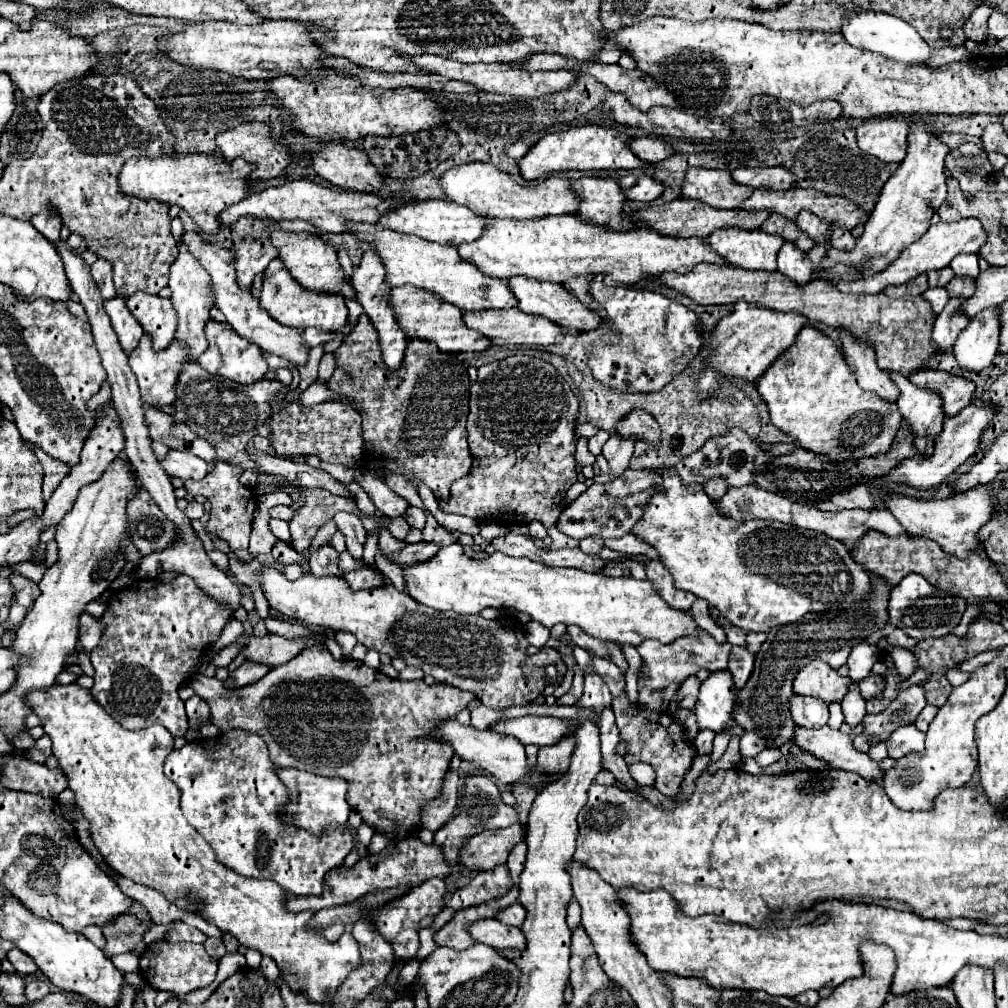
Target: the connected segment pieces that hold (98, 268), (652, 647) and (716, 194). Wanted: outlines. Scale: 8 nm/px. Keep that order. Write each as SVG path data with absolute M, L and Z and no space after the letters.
M98 258L92 264L92 276L94 276L94 282L98 284L104 300L110 300L110 298L116 296L114 280L112 280L112 262L108 262L104 258Z
M698 630L696 636L682 636L672 644L660 644L654 640L640 644L640 656L644 660L646 678L638 680L638 688L650 688L650 690L664 690L674 682L684 682L688 676L696 674L698 670L707 669L710 672L726 669L728 656L732 646L728 642L718 644L706 630Z
M690 168L682 186L682 198L700 200L704 204L736 210L740 204L750 198L754 188L736 184L730 170L708 170L708 168Z

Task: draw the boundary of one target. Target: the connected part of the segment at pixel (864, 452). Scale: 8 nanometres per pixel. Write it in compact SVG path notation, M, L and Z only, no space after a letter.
M804 326L796 342L784 352L758 380L758 392L766 400L770 410L770 420L782 432L794 436L802 448L814 454L826 454L834 462L844 462L848 458L876 456L878 452L888 452L894 436L900 428L902 414L894 402L880 398L874 392L866 392L858 386L854 370L848 366L842 350L818 328Z

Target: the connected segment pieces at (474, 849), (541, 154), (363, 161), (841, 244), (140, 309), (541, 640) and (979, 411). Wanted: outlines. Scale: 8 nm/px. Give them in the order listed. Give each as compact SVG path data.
M520 824L502 830L484 830L466 840L458 852L458 864L468 870L492 870L498 864L504 864L512 846L520 842L524 830Z
M578 126L570 128L564 132L554 132L546 134L540 138L524 158L518 160L518 168L524 180L538 180L542 176L554 174L554 172L564 172L564 170L634 170L634 168L644 168L646 162L640 162L630 146L630 138L616 128L610 126Z
M328 142L324 144L322 152L314 158L314 170L320 178L332 182L334 186L346 188L346 190L358 190L358 192L378 192L382 188L382 174L374 168L374 164L368 160L366 152L346 148L342 142Z
M834 226L834 232L830 236L830 242L834 248L838 250L852 250L854 244L856 244L856 238L850 234L848 228L844 226Z
M132 294L126 300L128 310L144 326L144 332L152 336L154 350L164 350L174 340L178 326L176 310L168 298L150 294Z
M528 622L526 624L526 638L528 638L528 642L532 646L540 648L540 646L544 646L548 642L550 630L544 628L544 626L540 626L540 622Z
M966 406L964 412L960 412L958 416L946 418L944 420L944 428L940 432L940 436L936 438L936 448L932 452L932 456L924 456L924 454L916 454L914 458L904 460L902 464L898 464L894 470L890 470L888 478L894 482L906 482L914 488L920 490L928 490L932 486L940 486L950 474L954 474L978 448L980 442L980 434L984 432L984 428L990 424L990 420L994 418L994 408L988 406Z

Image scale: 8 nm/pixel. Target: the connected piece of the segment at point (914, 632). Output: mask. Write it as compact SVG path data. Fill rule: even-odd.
M908 574L908 576L902 578L902 582L898 586L892 588L890 608L888 608L890 622L896 628L904 630L908 636L916 638L916 640L950 634L960 624L960 618L962 618L964 610L966 610L966 600L964 598L950 596L942 590L936 590L920 574Z

